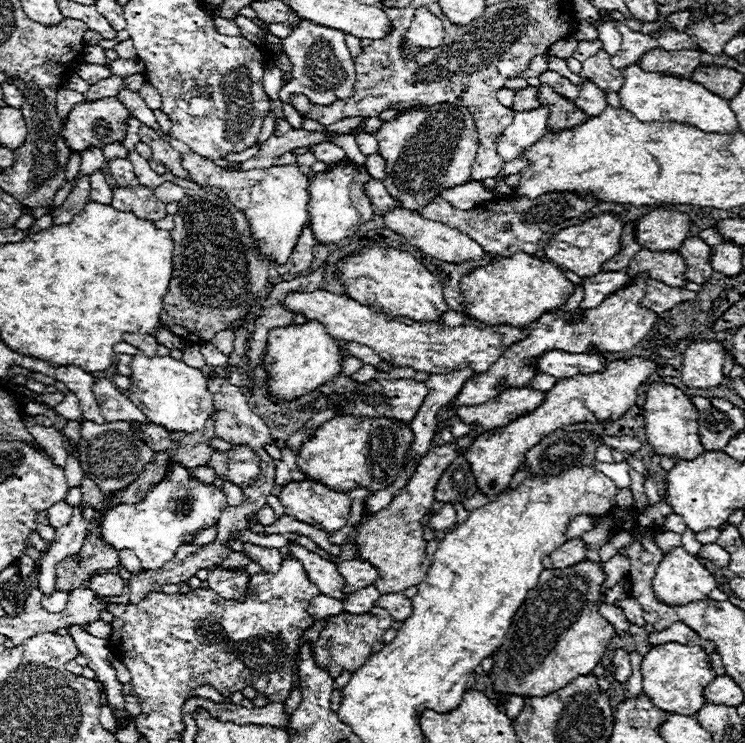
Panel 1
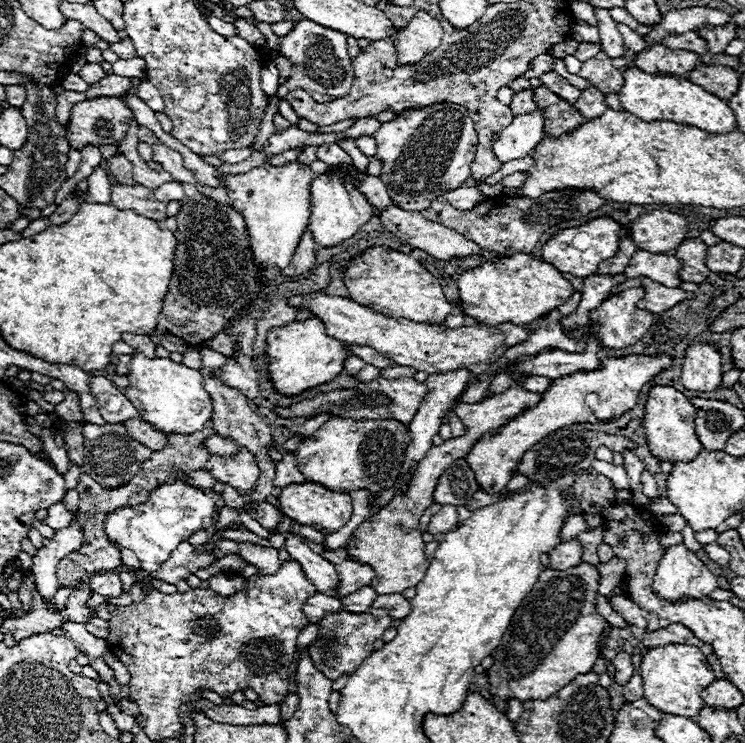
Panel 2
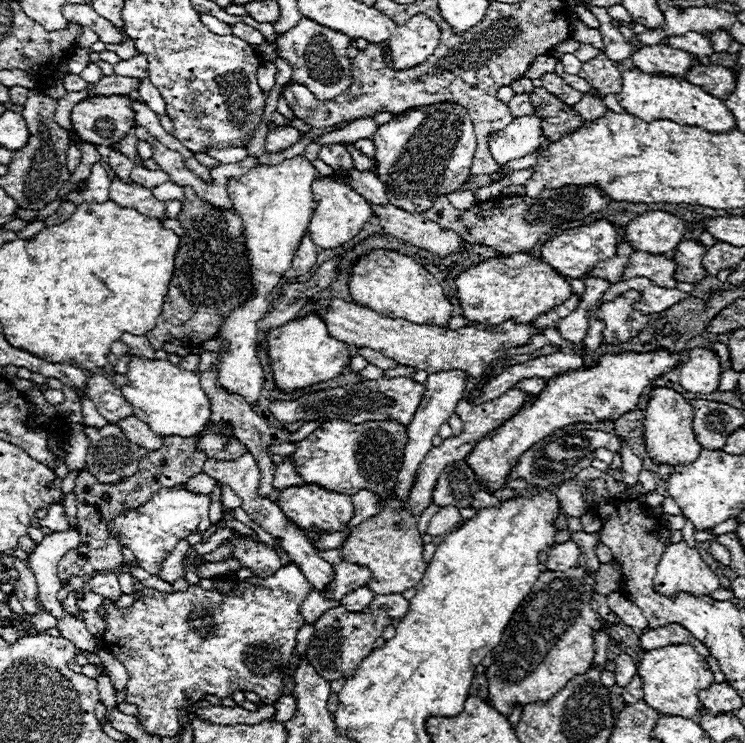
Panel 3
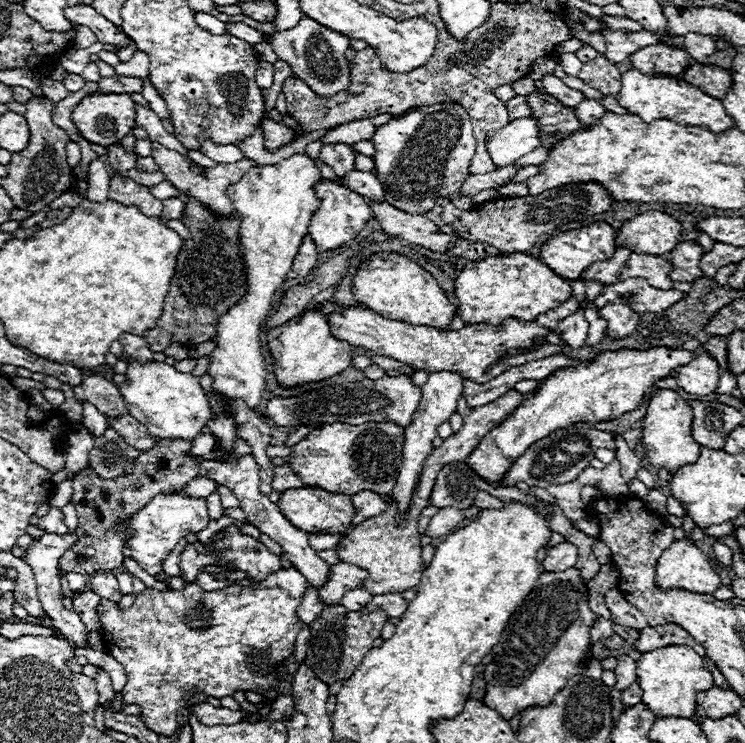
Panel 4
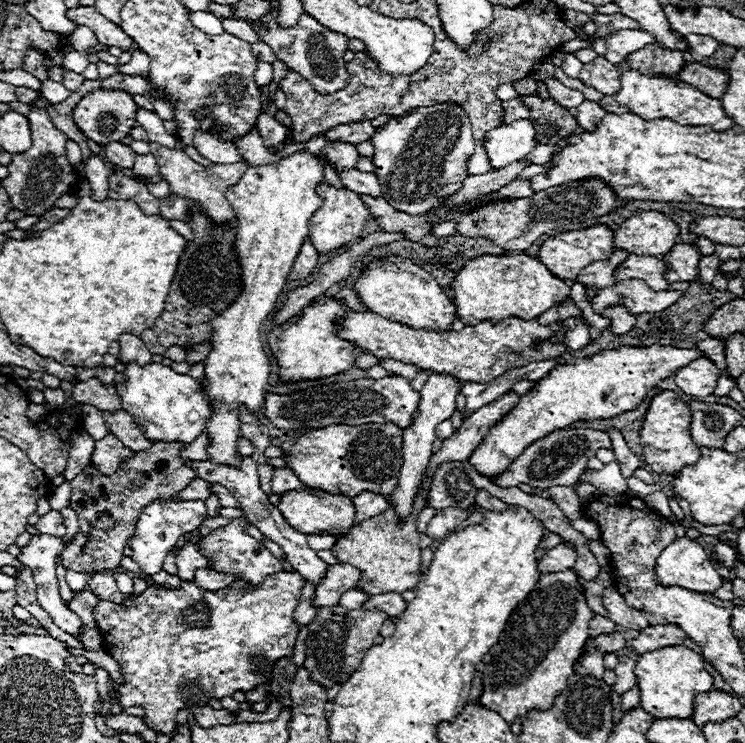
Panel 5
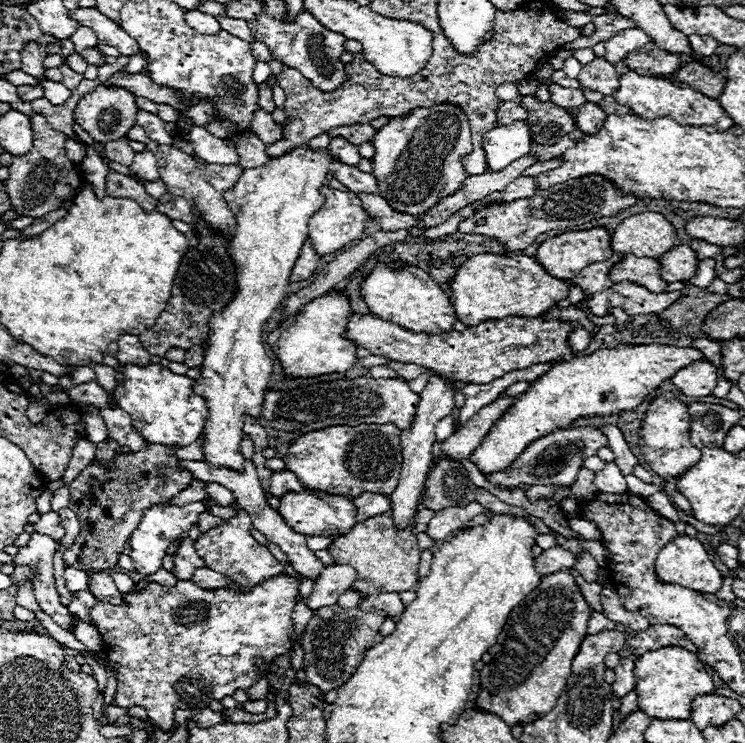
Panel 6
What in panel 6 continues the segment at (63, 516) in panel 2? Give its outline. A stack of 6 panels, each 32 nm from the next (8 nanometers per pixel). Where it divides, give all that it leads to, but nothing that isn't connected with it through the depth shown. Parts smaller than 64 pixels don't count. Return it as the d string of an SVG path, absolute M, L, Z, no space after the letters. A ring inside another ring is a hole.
M46 512L40 516L40 520L34 524L34 530L40 534L46 534L54 540L60 540L64 536L64 528L60 526L60 516L56 512Z

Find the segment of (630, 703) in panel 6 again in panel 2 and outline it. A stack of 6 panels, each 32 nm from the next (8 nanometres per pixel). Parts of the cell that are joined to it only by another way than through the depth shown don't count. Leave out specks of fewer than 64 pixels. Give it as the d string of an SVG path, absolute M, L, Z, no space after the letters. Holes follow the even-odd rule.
M632 656L634 662L634 676L630 678L630 682L624 686L624 698L626 702L634 702L638 698L642 698L642 678L638 674L638 666L640 666L640 656Z

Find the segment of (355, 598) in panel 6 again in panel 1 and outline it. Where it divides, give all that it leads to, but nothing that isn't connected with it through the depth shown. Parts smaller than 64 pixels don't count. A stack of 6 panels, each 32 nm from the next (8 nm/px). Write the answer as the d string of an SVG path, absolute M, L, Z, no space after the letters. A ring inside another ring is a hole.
M366 586L358 592L352 592L342 600L344 610L350 614L364 614L366 610L372 610L374 602L380 598L380 592L374 586Z

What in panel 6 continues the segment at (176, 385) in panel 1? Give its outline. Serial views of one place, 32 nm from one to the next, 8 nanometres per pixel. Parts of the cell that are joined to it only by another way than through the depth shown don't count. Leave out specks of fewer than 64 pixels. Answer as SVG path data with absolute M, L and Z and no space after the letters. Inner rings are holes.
M134 364L124 366L124 378L118 382L114 396L124 412L130 414L136 430L150 444L166 446L190 446L204 430L208 418L208 406L202 396L192 392L194 380L182 374L170 372L162 364L148 364L138 368Z

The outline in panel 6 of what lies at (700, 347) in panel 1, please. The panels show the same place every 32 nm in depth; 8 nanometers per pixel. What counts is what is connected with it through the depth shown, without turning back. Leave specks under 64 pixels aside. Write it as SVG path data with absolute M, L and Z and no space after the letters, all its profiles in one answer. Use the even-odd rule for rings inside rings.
M698 360L672 376L674 386L686 396L710 396L718 382L718 368L708 360Z

